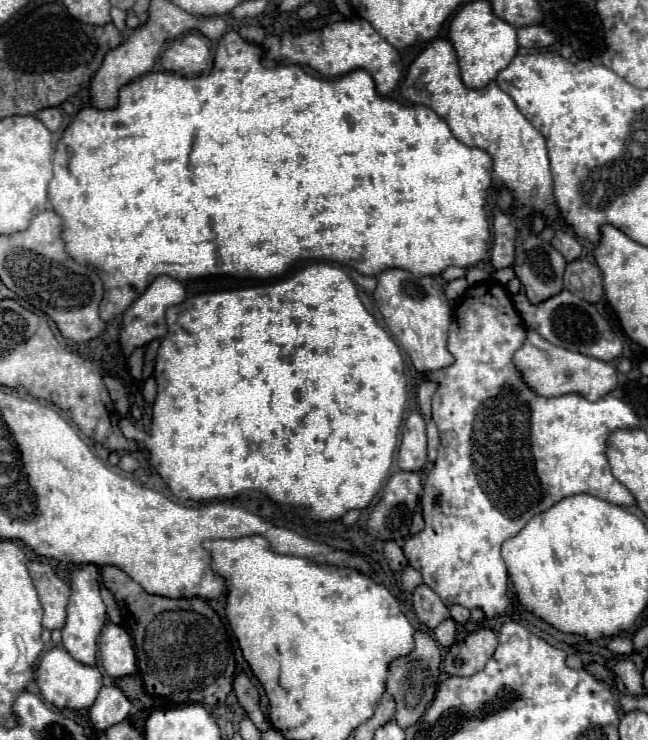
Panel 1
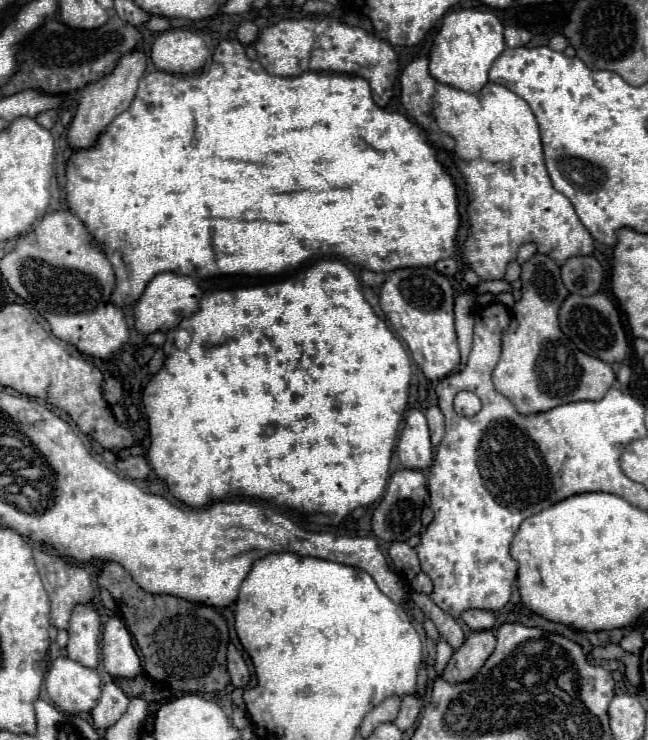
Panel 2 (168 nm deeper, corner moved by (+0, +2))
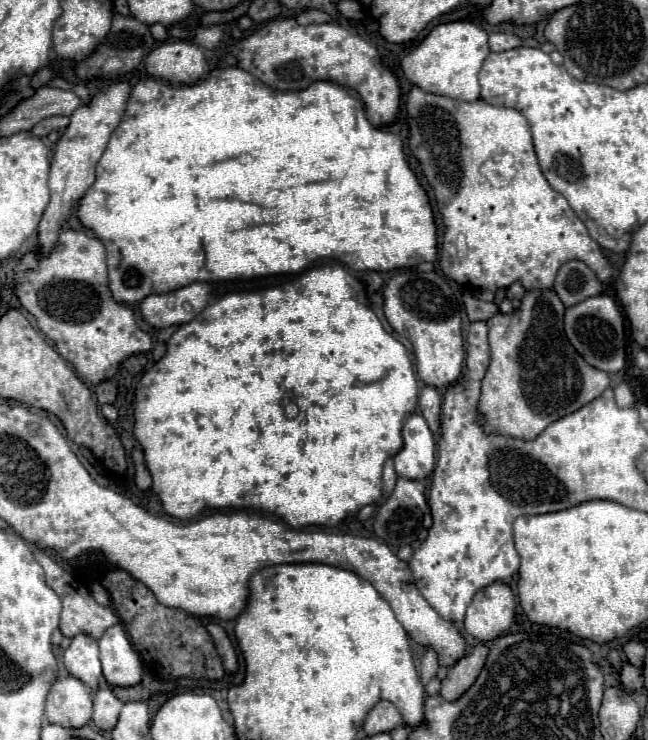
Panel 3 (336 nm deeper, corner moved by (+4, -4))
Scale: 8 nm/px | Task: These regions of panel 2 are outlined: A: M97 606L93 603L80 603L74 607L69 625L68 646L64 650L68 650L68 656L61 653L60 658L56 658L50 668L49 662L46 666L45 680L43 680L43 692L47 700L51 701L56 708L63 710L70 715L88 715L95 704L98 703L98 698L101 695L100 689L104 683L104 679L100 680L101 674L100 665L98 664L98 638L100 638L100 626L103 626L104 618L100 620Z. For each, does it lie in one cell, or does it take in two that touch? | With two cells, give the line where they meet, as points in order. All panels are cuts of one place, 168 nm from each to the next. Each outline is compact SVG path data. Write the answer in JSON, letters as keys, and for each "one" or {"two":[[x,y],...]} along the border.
{"A":{"two":[[67,656],[87,667],[97,669]]}}

